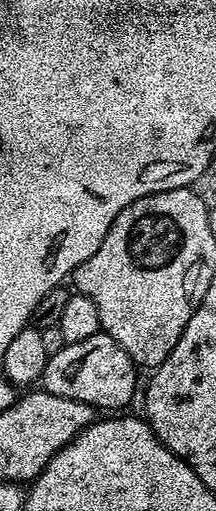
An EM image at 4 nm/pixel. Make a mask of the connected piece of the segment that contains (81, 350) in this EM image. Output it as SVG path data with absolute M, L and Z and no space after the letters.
M99 333L88 337L88 341L67 343L60 353L47 358L40 387L41 390L52 393L56 397L68 397L72 401L87 403L89 407L95 409L126 407L133 401L134 394L138 391L138 374L140 374L139 368L128 357L128 353L124 353L124 349L120 349L120 345L116 345L116 341L112 341L110 335Z

